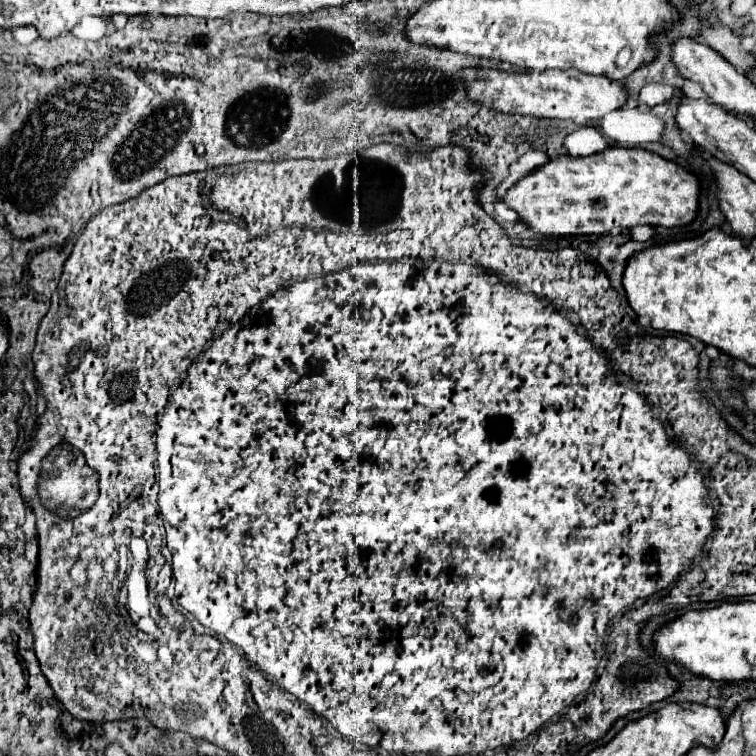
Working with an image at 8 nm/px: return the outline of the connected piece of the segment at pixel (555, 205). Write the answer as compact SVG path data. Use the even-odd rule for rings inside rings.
M606 147L602 153L588 157L558 155L550 157L544 165L520 177L500 199L504 205L514 209L520 221L540 235L604 235L618 233L634 225L662 225L676 227L686 225L694 219L698 209L698 179L686 169L662 159L656 153L634 147Z

